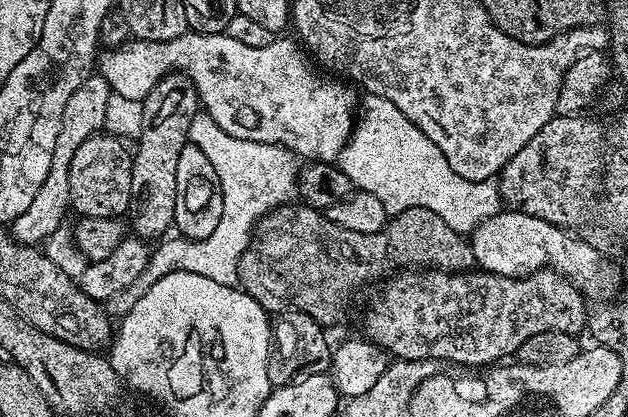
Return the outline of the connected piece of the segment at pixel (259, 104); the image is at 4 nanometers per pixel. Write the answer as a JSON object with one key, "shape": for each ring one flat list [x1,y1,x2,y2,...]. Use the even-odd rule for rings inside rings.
{"shape":[[187,30,185,34,170,40,132,38,119,47,107,49,102,54,104,56,99,57,98,72,108,82,113,93,135,102,145,100,147,94,168,73,185,72,194,80,205,115,211,116,214,124,220,126,220,130,232,134,232,138,281,144,299,157,313,158,318,162,337,161,350,140,350,133,356,127,355,89,333,75,318,76,319,69,315,61,293,39,282,39,286,38,276,38,268,46,244,46,244,42,236,42,236,38,220,32,193,30]]}

